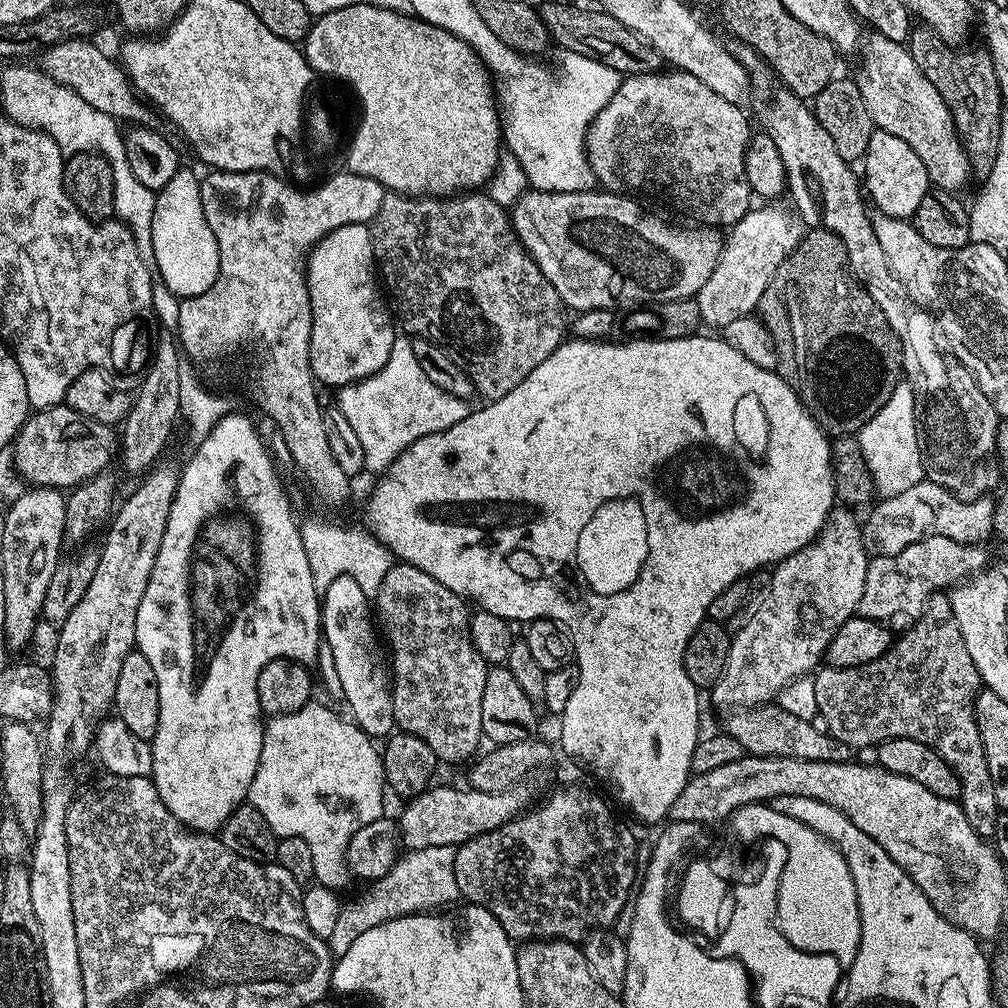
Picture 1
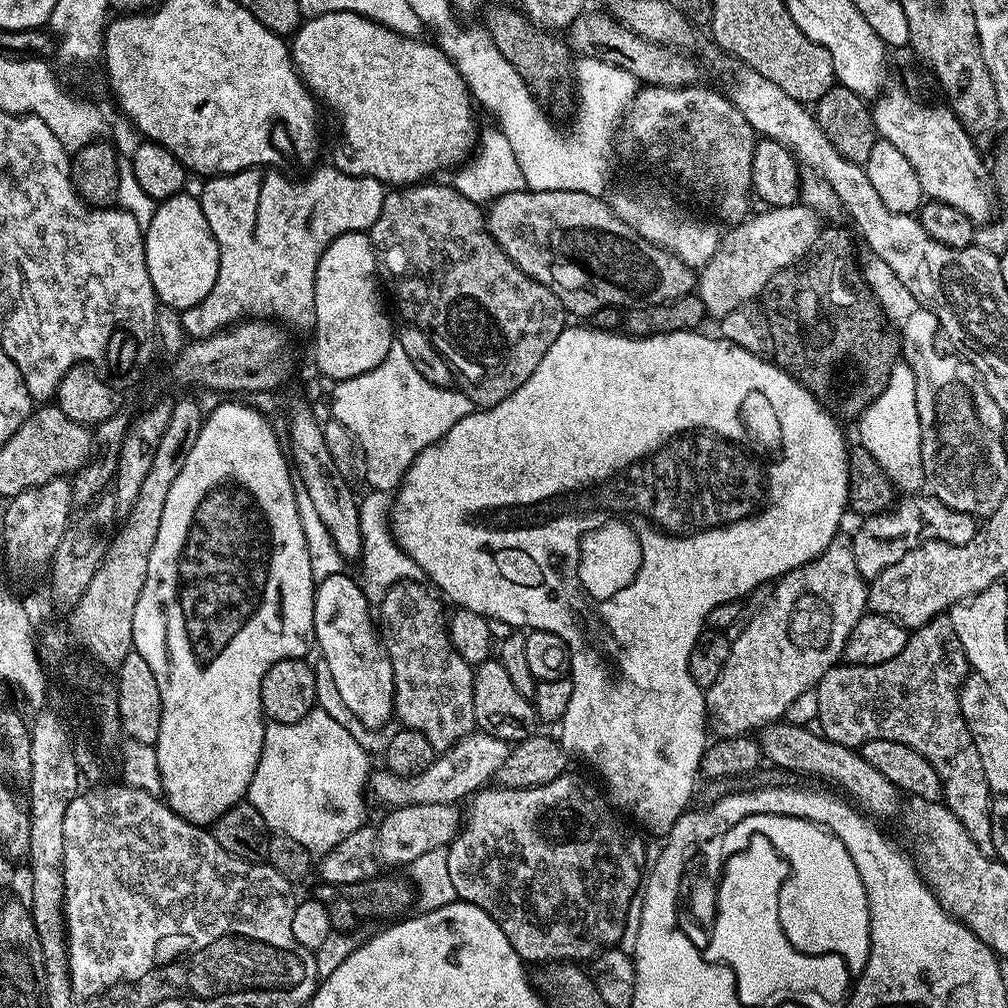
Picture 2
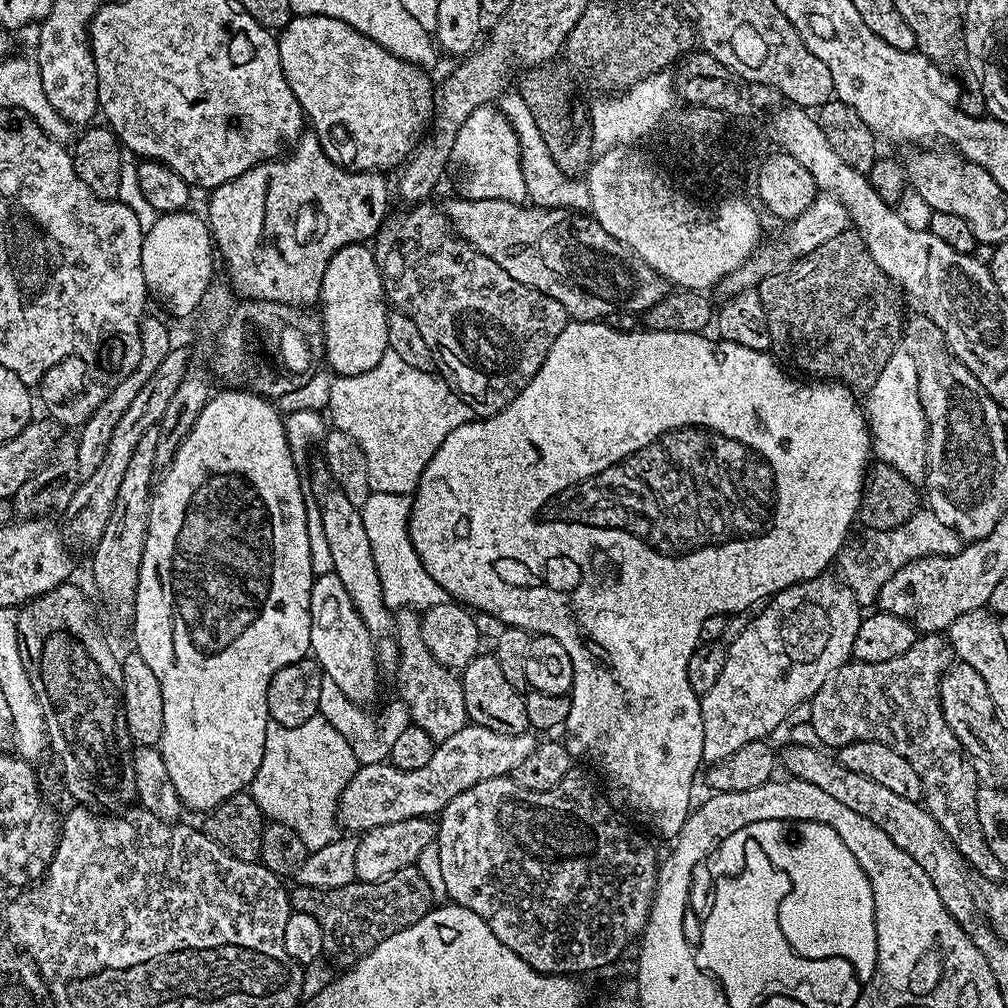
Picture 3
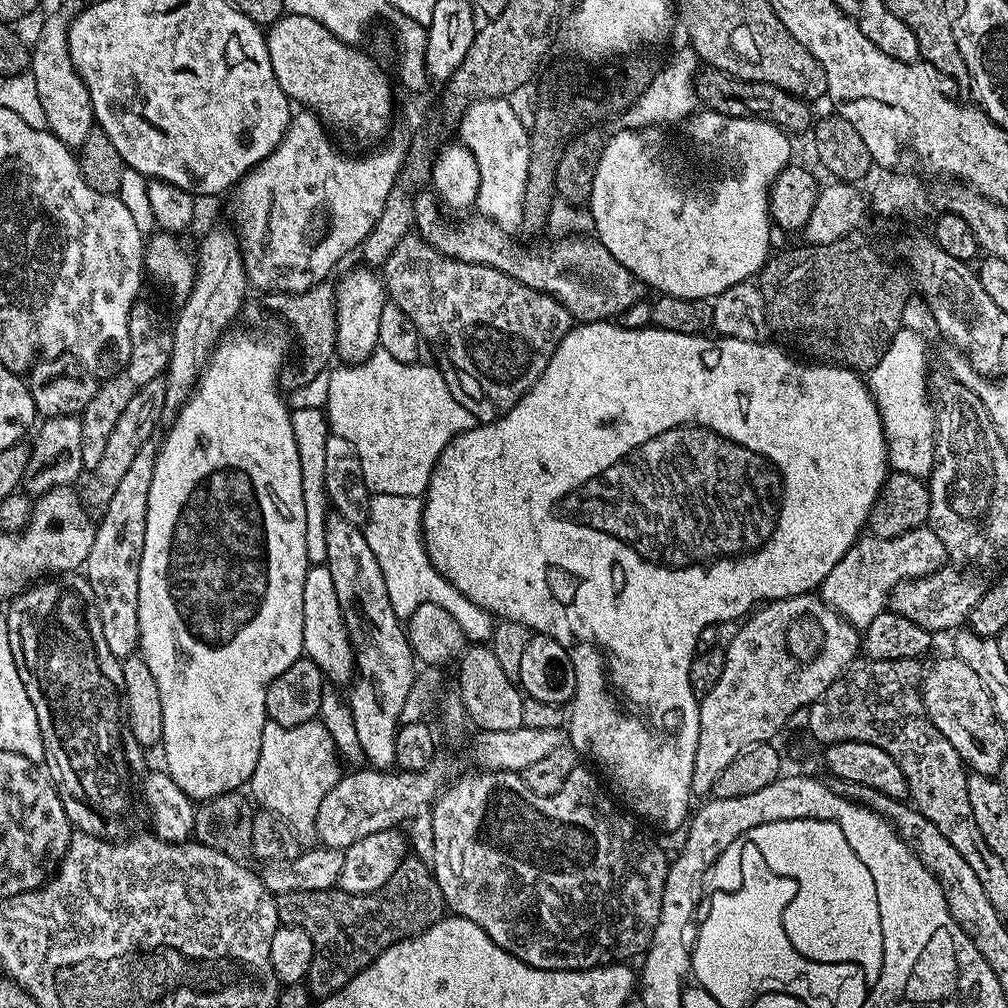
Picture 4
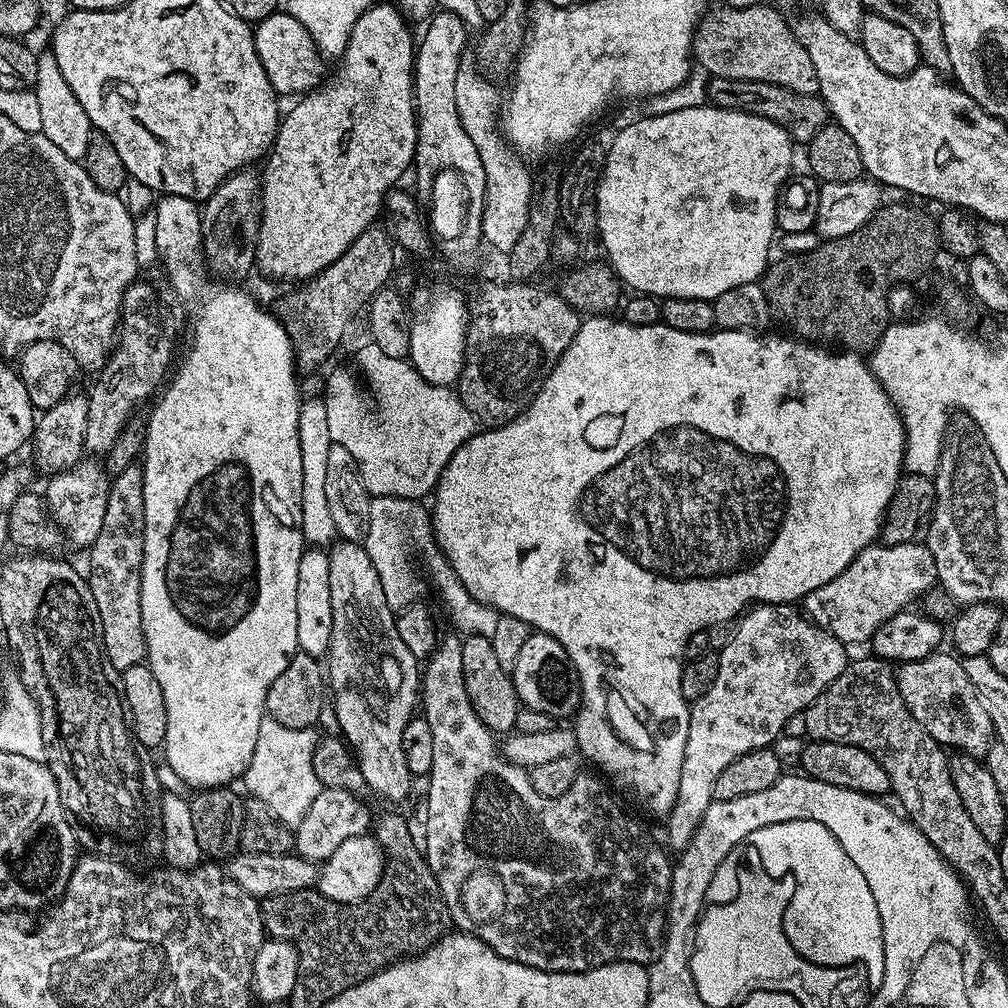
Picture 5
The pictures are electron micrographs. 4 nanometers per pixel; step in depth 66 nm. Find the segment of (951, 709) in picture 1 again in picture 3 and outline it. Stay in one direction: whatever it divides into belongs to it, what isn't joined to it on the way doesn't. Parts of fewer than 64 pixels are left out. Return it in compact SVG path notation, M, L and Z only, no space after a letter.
M924 634L906 654L890 658L890 662L863 666L843 664L812 695L810 731L821 740L821 745L829 744L824 746L832 750L859 740L882 742L898 750L898 754L918 770L924 783L922 803L938 826L942 826L977 873L980 871L992 880L988 882L1000 882L1006 870L1002 862L994 858L990 846L986 846L986 838L982 838L978 826L976 771L940 709L940 680L953 663L954 653L947 639L940 634Z

